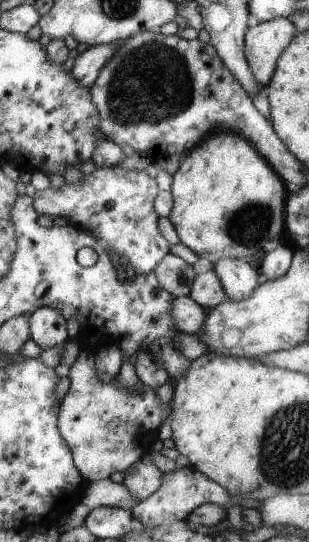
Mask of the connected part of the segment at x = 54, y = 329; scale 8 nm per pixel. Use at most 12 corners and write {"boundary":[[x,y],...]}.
{"boundary":[[43,306],[30,317],[42,351],[65,344],[67,318]]}

